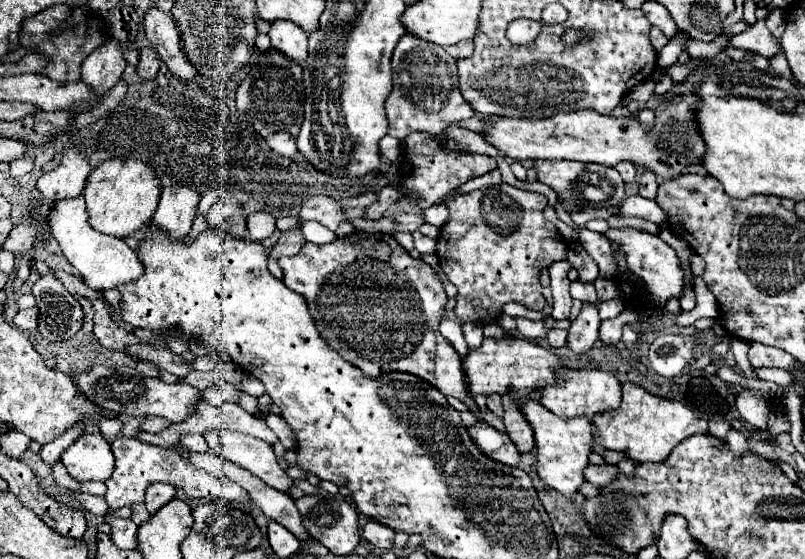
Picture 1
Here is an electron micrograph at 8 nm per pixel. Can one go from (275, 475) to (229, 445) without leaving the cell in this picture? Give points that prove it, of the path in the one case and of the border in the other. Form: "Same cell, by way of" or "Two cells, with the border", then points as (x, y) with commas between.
Same cell, by way of (266, 465)

